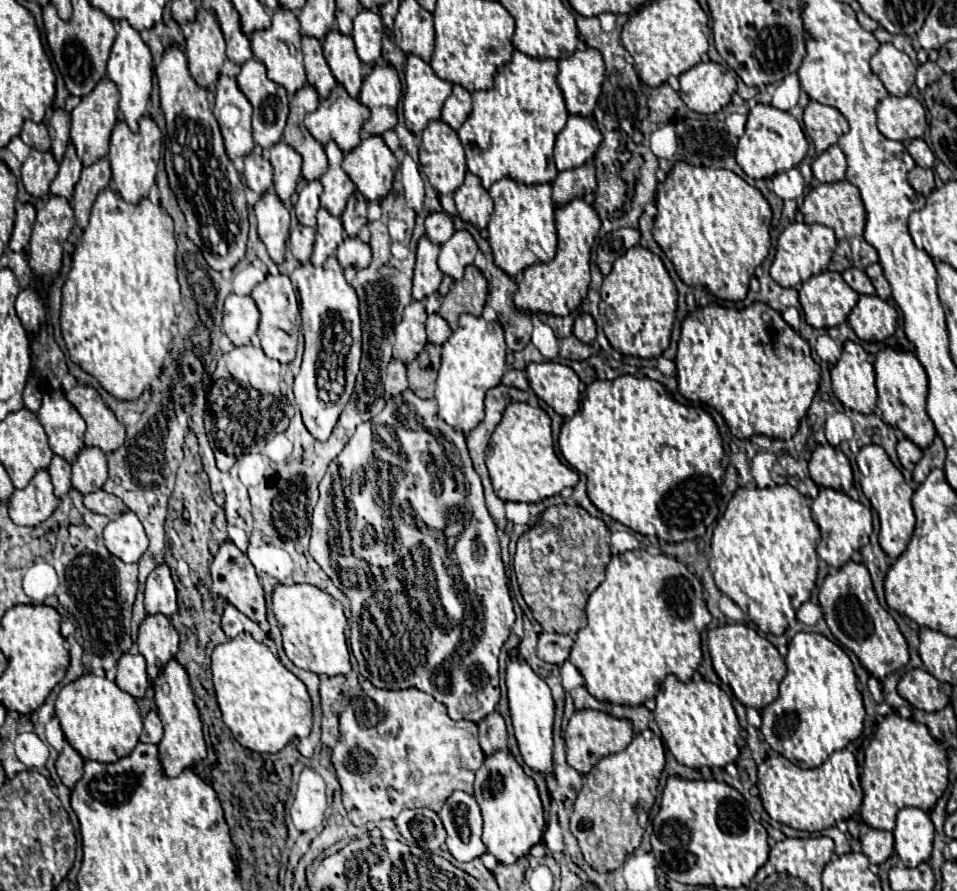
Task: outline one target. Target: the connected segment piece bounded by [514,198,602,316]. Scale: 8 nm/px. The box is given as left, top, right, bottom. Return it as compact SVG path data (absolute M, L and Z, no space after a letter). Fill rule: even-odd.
M574 198L562 208L556 208L556 230L558 230L558 248L556 256L550 262L538 262L524 268L518 278L518 292L514 304L524 312L546 312L556 316L568 316L580 308L586 298L590 284L590 240L596 238L600 230L600 216L592 204L584 198Z

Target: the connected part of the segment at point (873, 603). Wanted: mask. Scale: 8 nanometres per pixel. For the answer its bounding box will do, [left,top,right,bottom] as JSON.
[820,560,908,680]

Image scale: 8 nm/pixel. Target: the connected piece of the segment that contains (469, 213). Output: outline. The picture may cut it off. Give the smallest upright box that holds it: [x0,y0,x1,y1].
[454,172,492,230]

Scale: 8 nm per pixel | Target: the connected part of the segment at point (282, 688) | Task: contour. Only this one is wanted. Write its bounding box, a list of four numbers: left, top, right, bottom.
[212,632,312,752]

